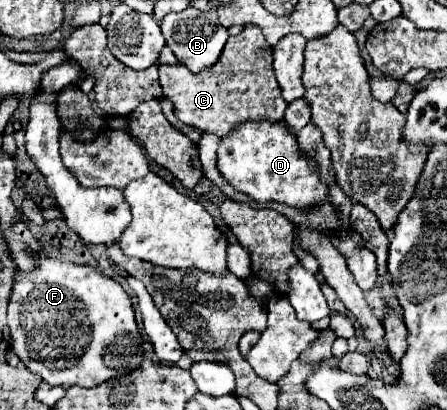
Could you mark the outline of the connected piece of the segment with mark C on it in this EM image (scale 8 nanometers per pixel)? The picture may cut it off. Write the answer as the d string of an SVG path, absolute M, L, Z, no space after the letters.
M246 25L240 35L230 37L220 61L204 73L194 75L184 65L160 65L158 73L164 97L174 103L176 117L204 133L224 137L246 119L284 119L288 103L282 99L272 71L272 47L256 25Z

